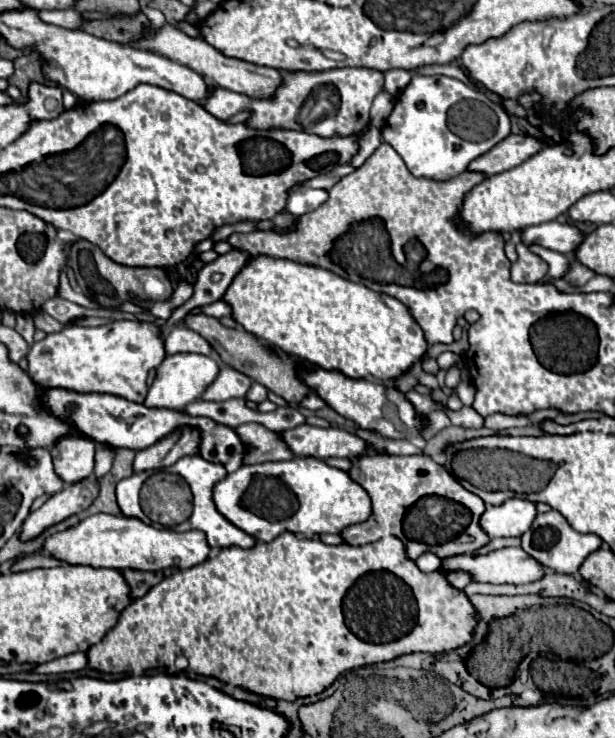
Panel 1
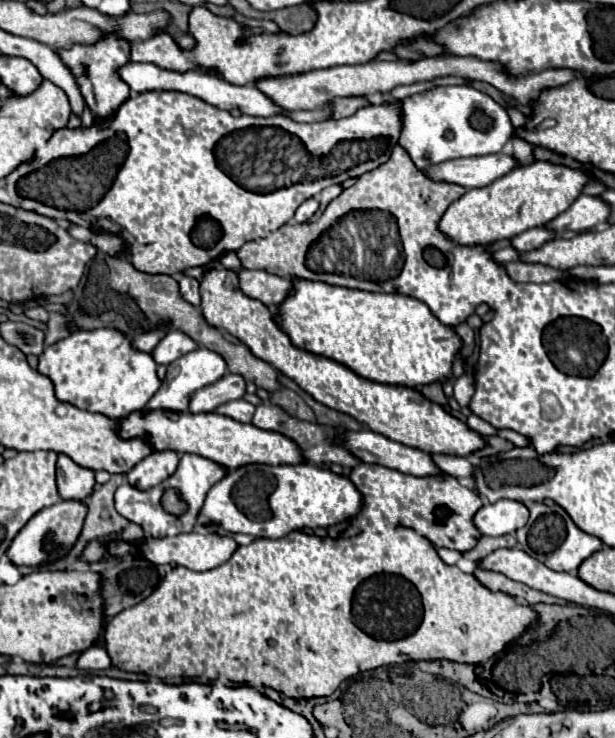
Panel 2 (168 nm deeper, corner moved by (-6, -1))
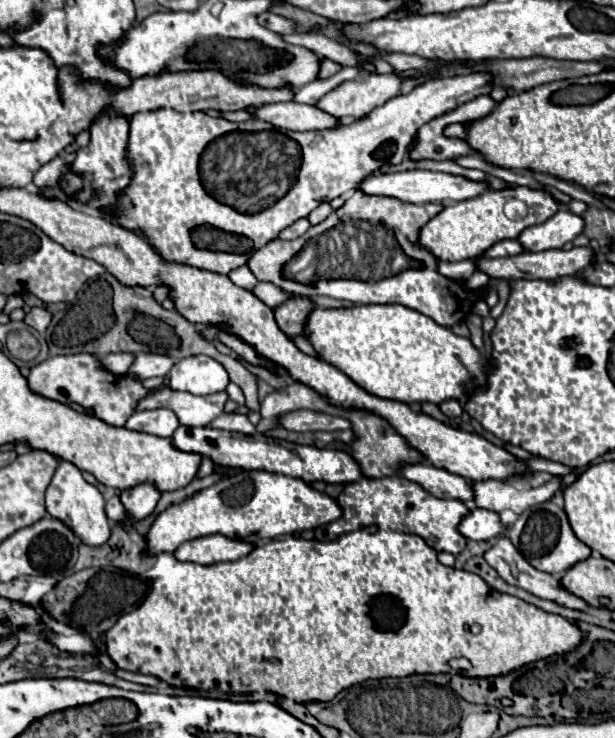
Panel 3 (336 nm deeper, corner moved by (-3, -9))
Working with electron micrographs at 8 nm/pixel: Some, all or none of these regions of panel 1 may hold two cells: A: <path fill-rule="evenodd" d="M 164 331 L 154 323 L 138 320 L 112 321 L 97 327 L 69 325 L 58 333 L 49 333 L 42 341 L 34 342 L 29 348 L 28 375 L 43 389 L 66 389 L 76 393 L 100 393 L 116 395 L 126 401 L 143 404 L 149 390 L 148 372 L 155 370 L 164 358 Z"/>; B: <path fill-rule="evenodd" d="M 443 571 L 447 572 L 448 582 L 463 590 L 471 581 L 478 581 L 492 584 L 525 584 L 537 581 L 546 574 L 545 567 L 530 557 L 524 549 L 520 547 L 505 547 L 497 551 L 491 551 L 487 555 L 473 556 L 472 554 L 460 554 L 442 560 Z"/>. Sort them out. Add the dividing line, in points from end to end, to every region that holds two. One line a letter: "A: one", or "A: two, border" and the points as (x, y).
A: one
B: two, border (447, 572), (450, 570), (465, 570), (473, 579)

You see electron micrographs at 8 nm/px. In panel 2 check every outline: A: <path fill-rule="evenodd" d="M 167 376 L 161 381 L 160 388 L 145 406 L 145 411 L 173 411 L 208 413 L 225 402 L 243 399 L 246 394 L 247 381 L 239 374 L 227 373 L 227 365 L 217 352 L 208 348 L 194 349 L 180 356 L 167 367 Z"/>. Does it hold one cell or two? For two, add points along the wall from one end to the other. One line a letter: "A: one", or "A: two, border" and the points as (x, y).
A: two, border (226, 372), (220, 379), (197, 390), (189, 398), (189, 410)

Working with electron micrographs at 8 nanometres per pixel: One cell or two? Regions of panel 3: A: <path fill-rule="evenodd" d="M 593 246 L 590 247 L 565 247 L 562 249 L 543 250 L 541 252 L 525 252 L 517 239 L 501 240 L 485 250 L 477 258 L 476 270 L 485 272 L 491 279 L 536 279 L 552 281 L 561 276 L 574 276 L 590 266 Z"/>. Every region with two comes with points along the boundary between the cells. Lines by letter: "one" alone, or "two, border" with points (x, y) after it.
A: two, border (524, 251), (500, 257), (482, 255)

